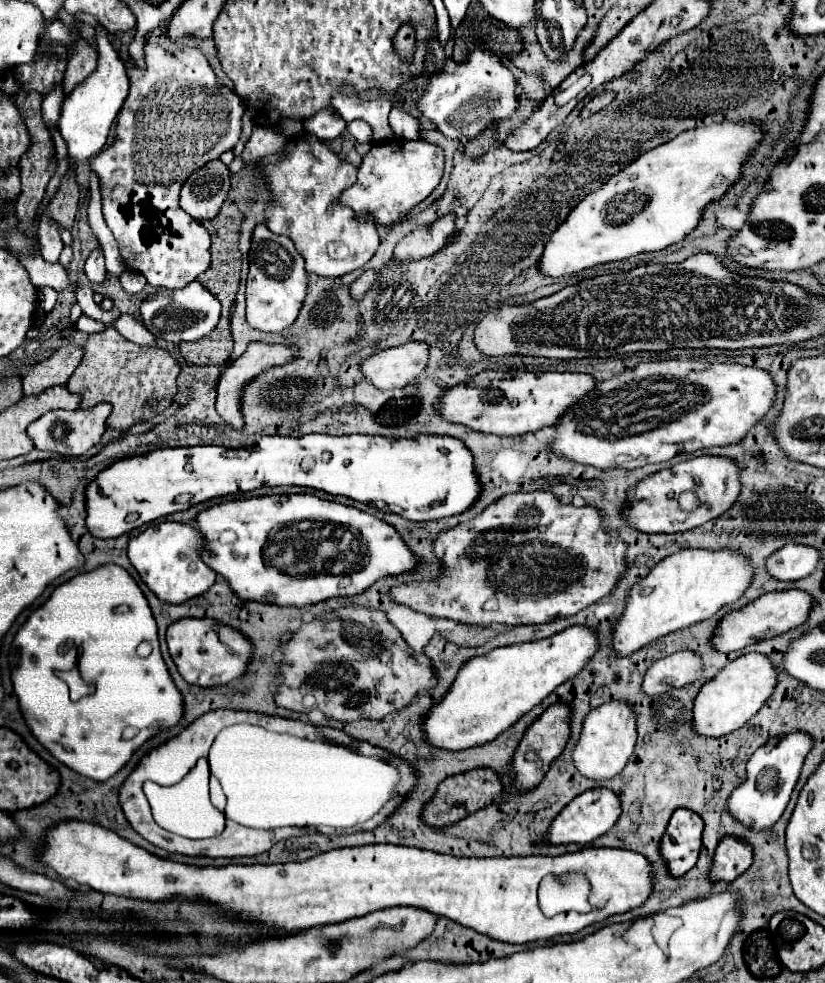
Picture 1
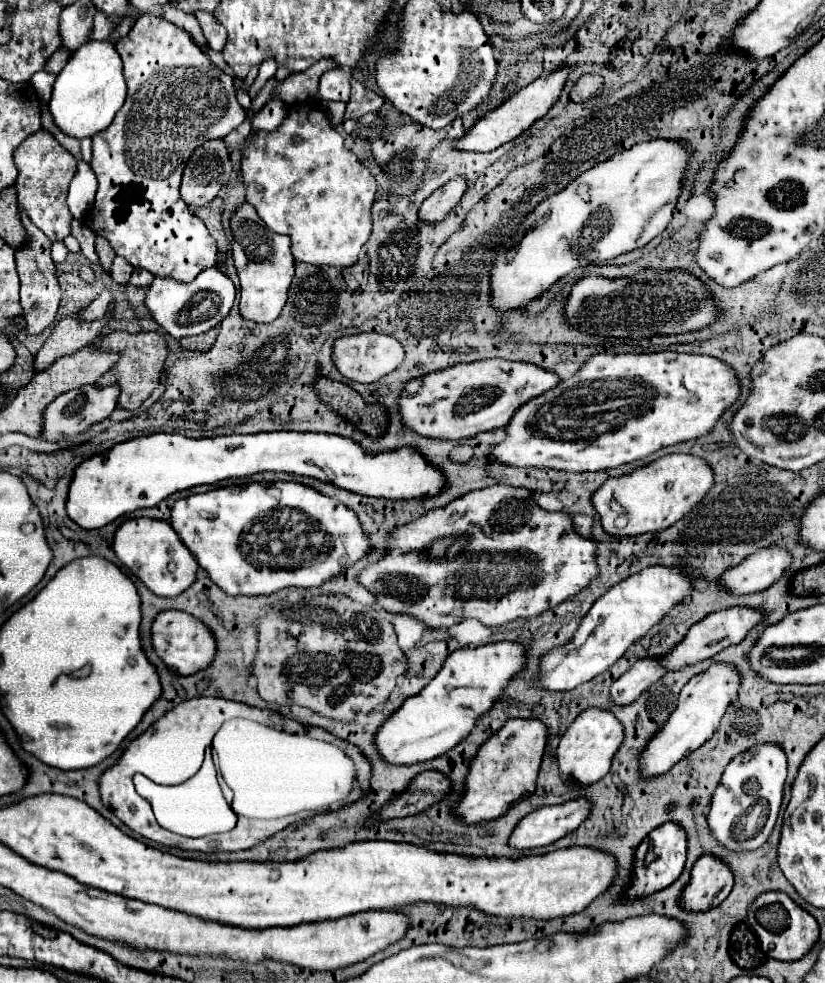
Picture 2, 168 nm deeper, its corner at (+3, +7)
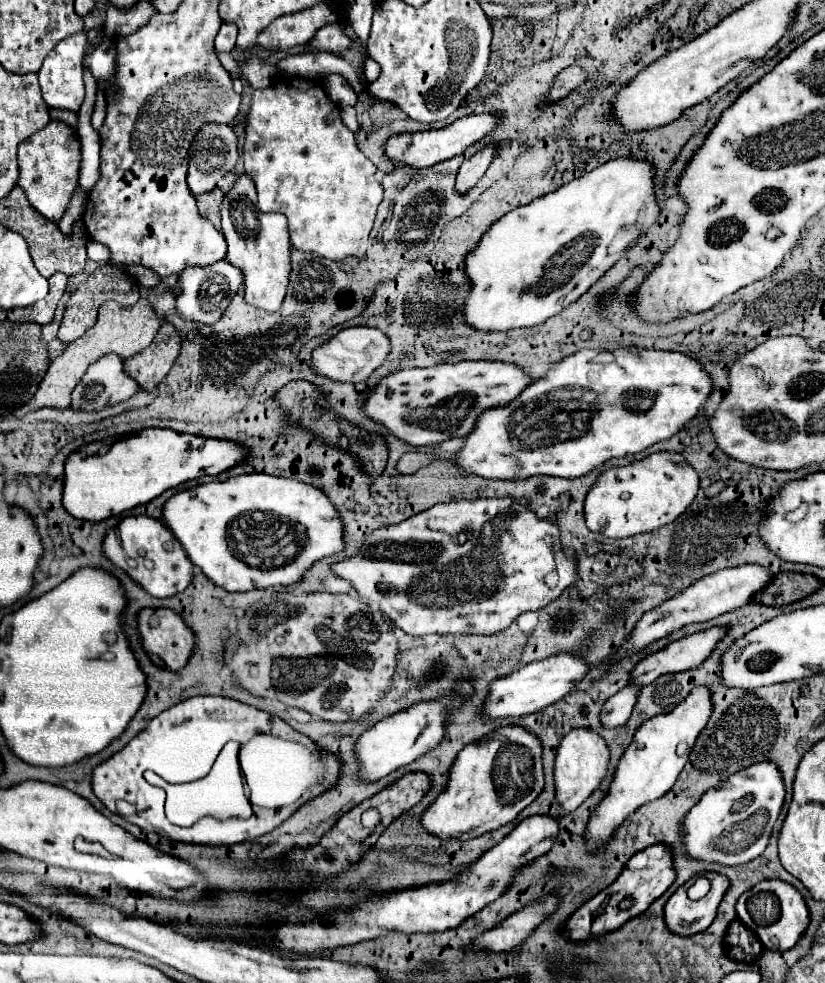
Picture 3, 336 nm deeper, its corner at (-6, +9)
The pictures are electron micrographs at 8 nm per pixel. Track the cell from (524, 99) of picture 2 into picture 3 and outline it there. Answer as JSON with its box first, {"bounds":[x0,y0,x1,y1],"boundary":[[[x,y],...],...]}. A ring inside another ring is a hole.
{"bounds":[387,112,501,168],"boundary":[[[483,112],[483,114],[471,114],[465,118],[455,120],[453,124],[439,128],[439,130],[429,130],[429,132],[415,132],[415,134],[399,134],[393,136],[387,142],[387,156],[391,156],[395,162],[399,164],[407,164],[413,168],[425,168],[443,160],[449,160],[461,152],[465,152],[465,148],[473,146],[475,142],[483,140],[487,134],[491,134],[497,126],[501,116],[497,116],[497,112]]]}

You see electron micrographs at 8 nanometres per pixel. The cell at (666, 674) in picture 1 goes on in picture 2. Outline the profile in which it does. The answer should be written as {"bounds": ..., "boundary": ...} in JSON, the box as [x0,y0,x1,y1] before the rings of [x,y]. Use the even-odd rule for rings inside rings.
{"bounds":[610,658,666,706],"boundary":[[[654,658],[638,660],[626,674],[622,674],[612,686],[610,686],[610,698],[616,706],[632,704],[650,684],[654,684],[660,676],[664,676],[666,670],[662,664]]]}

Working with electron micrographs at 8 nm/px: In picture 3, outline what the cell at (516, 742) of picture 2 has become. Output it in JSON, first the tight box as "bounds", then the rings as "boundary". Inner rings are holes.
{"bounds":[423,726,543,840],"boundary":[[[503,726],[487,734],[483,740],[469,744],[459,752],[453,768],[451,768],[451,782],[447,784],[447,790],[425,810],[423,814],[423,826],[439,836],[439,838],[457,838],[457,840],[469,840],[477,838],[485,832],[497,830],[509,822],[513,822],[523,808],[527,808],[543,790],[543,746],[541,740],[529,732],[523,726]],[[527,750],[533,756],[533,768],[527,768]]]}

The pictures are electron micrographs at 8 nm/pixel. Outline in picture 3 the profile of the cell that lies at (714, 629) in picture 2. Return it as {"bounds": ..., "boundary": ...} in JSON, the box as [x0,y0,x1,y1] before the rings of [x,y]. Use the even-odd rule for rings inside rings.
{"bounds":[631,626,725,686],"boundary":[[[715,626],[667,644],[659,652],[645,656],[635,666],[635,670],[631,672],[631,682],[639,682],[639,686],[645,686],[663,674],[699,668],[723,640],[725,632],[725,626]]]}

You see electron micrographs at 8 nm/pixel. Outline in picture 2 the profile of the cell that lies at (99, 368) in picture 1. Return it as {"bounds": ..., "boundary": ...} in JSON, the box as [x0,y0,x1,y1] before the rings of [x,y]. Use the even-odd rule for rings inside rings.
{"bounds":[96,332,168,410],"boundary":[[[110,332],[110,334],[106,334],[106,340],[102,342],[102,350],[104,352],[108,352],[108,350],[120,352],[120,360],[96,384],[98,386],[118,384],[122,388],[118,406],[124,410],[138,410],[142,406],[142,402],[152,394],[152,390],[160,384],[160,374],[164,370],[164,362],[168,356],[164,338],[158,332],[140,332],[140,334]]]}

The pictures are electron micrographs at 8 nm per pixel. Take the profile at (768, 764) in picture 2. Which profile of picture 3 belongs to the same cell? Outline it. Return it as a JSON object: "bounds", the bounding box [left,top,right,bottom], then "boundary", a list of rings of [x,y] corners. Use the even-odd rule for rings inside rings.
{"bounds":[683,760,785,866],"boundary":[[[773,760],[755,762],[745,770],[735,772],[725,782],[713,786],[691,808],[683,820],[687,852],[693,858],[721,862],[729,866],[745,864],[763,854],[773,826],[785,802],[785,782],[779,766]]]}

